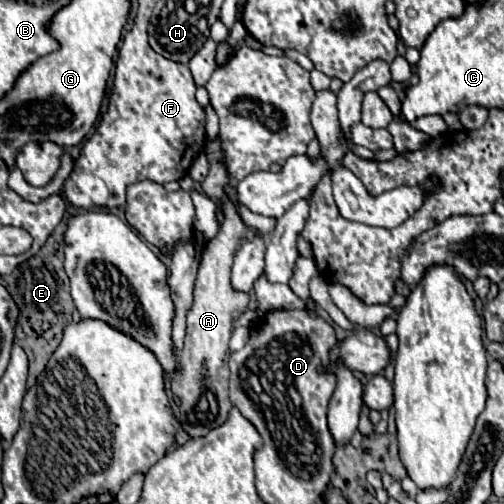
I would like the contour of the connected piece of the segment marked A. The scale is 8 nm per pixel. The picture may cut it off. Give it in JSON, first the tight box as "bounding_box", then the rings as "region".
{"bounding_box":[172,138,250,436],"region":[[[218,138],[208,140],[204,150],[210,170],[202,182],[202,194],[214,202],[222,202],[222,216],[224,220],[218,226],[218,234],[206,242],[198,276],[194,284],[194,302],[186,314],[186,336],[184,348],[180,354],[180,370],[172,376],[172,392],[180,396],[180,422],[182,428],[190,436],[204,436],[210,428],[216,428],[226,420],[228,410],[232,408],[228,396],[228,360],[230,360],[230,334],[234,330],[234,322],[242,312],[248,310],[250,296],[246,292],[238,292],[230,284],[230,268],[234,252],[244,236],[244,222],[238,214],[238,204],[226,196],[226,186],[230,184],[230,176],[226,172],[224,152]]]}

